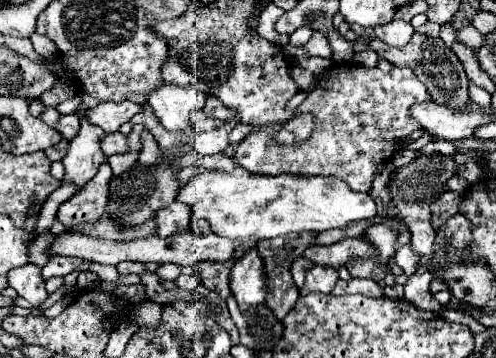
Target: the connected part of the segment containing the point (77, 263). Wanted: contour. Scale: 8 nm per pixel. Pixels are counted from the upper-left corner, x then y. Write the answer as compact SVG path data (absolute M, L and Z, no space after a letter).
M51 256L49 262L43 266L43 280L49 280L51 276L67 276L73 270L85 272L89 270L91 262L81 258L65 258L65 256Z

